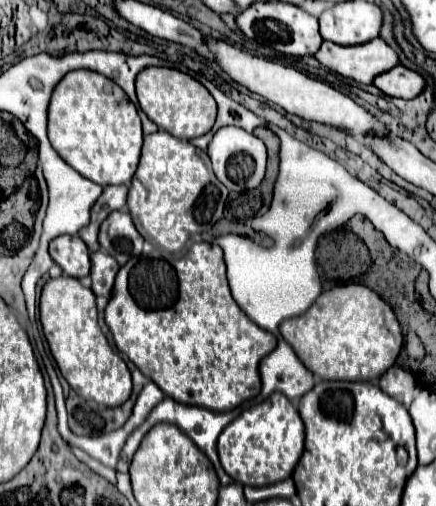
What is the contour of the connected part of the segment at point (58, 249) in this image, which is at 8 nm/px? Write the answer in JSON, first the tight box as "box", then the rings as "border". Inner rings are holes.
{"box":[50,235,90,277],"border":[[[60,235],[50,243],[52,259],[64,269],[64,275],[86,277],[90,273],[90,251],[78,235]]]}

